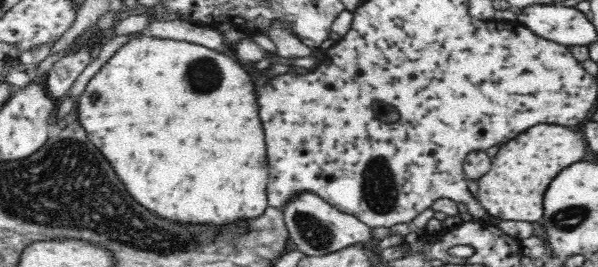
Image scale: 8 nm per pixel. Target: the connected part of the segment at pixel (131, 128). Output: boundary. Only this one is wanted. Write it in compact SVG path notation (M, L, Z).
M145 34L139 38L133 38L119 47L87 83L82 95L78 98L79 112L76 118L79 120L76 121L87 130L87 136L103 152L103 156L111 162L113 170L117 170L117 176L127 186L129 194L137 202L141 202L147 210L157 212L157 216L173 220L173 222L227 224L227 222L237 222L239 218L257 218L269 206L266 189L269 180L267 143L265 143L265 131L263 131L261 117L259 117L256 89L253 78L247 73L247 70L231 56L196 43L161 40Z

